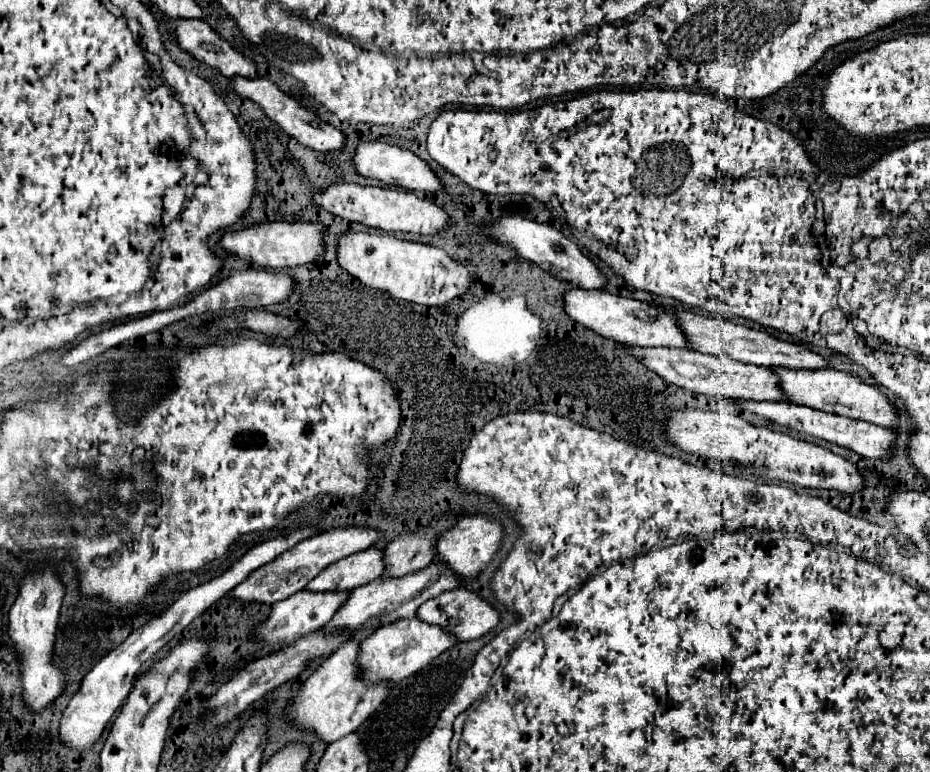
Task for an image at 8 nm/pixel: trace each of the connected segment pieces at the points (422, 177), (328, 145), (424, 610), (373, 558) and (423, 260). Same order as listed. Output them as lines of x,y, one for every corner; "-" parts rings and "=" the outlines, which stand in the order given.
364,142
358,146
356,156
354,156
354,166
356,170
366,176
366,178
374,178
380,180
388,186
400,186
404,190
412,190
412,192
438,192
444,188
444,184
440,182
440,178
430,170
430,166
420,160
414,152
392,146
392,144
382,144
382,142
=
234,78
234,90
238,96
246,96
248,100
254,100
256,104
260,104
264,108
264,112
284,128
286,134
294,136
300,144
312,148
312,150
318,150
318,152
338,152
344,148
346,144
346,136
334,128
332,124
328,122
322,122
316,114
312,114
310,110
302,108
296,100
292,100
288,94
284,94
272,80
266,80
266,78
260,78
260,80
246,80
246,78
=
458,588
458,590
450,590
450,592
442,592
440,596
436,598
430,598
428,602
424,602
420,608
418,608
418,614
416,614
420,620
424,622
430,622
430,624
438,624
442,628
446,628
448,632
452,632
454,636
458,636
458,640
476,640
476,638
482,638
486,636
490,630
494,630
502,616
500,612
488,604
484,598
480,598
476,592
472,590
466,590
466,588
=
372,546
358,554
346,556
328,568
324,568
306,590
326,592
326,590
354,590
360,584
368,584
370,580
382,576
386,572
384,550
=
346,232
340,238
338,262
364,286
388,292
392,298
424,306
444,306
464,296
474,282
466,264
452,260
444,250
430,244
400,240
384,232

